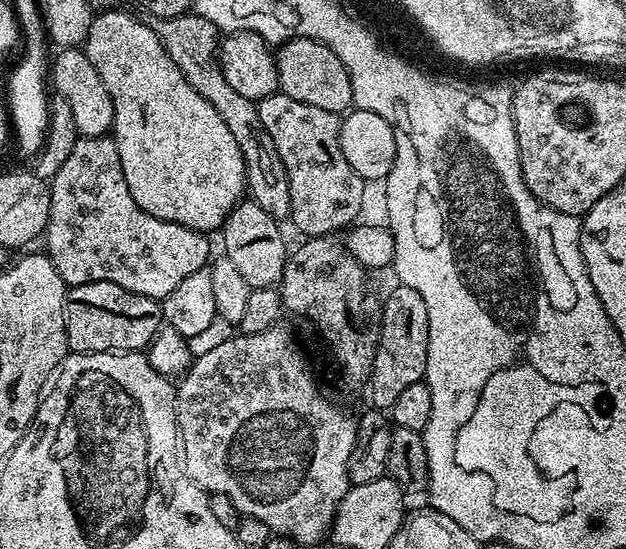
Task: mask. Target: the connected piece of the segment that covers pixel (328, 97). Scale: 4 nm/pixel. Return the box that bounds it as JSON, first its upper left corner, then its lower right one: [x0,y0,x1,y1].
[275,37,353,114]

